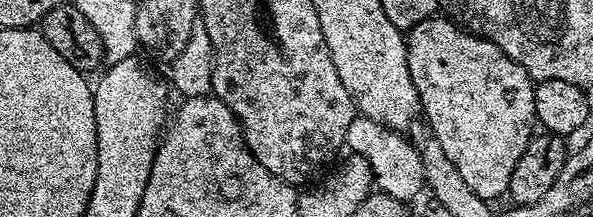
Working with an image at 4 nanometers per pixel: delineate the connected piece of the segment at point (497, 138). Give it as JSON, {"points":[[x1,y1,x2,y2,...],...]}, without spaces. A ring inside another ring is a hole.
{"points":[[444,16,422,20,422,24,407,31,406,41,410,76,420,97,420,109,438,144,442,144,446,156,450,156,450,164,458,168,462,180,470,184,478,197,493,200,499,194,507,195,514,164,522,160,522,152,526,152,528,139,534,134,532,126,537,125,531,76,493,42,461,30]]}

